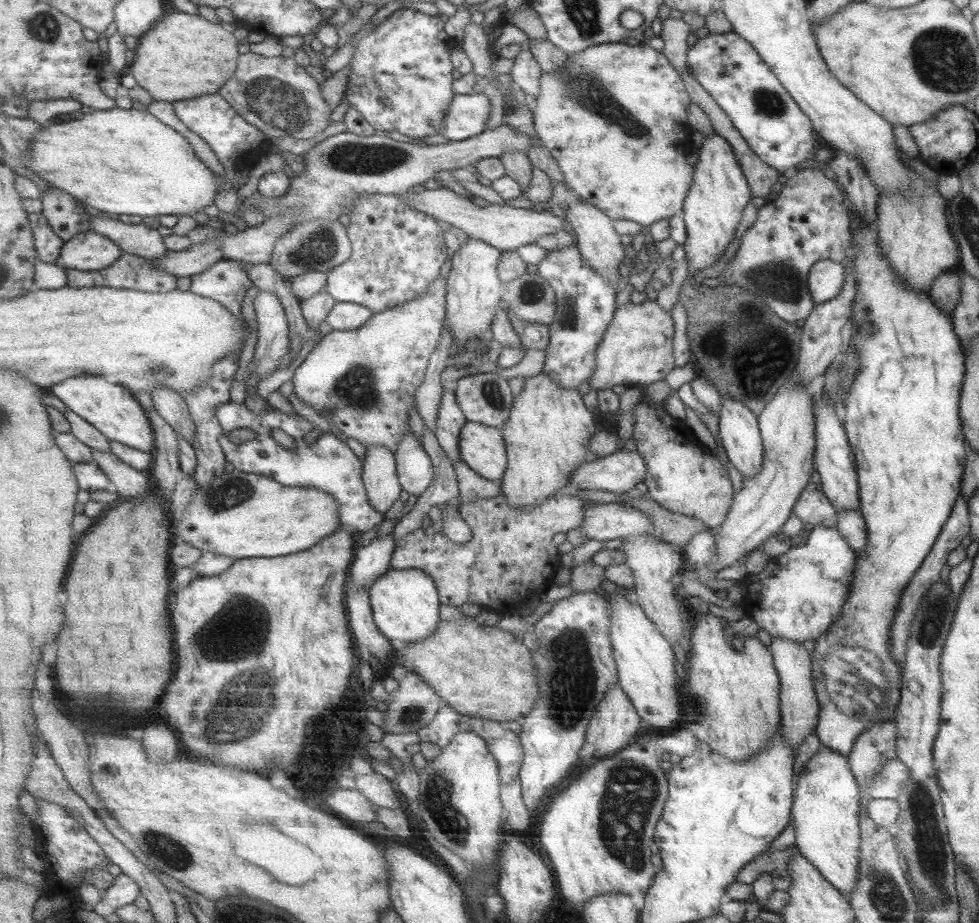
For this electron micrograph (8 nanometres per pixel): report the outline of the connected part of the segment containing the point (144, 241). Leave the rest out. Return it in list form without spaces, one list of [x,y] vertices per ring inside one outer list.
[[[93,216],[93,230],[114,239],[125,253],[158,259],[168,256],[172,251],[160,230],[144,223],[128,224],[119,218]]]

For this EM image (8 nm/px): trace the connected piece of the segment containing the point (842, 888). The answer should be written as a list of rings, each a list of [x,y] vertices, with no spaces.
[[[821,746],[803,766],[791,809],[796,830],[795,846],[849,900],[859,879],[860,797],[860,789],[851,773],[847,756]]]

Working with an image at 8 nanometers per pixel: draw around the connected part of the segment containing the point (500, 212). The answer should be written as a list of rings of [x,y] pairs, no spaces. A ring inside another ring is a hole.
[[[442,187],[437,190],[426,190],[419,194],[415,192],[404,193],[402,196],[415,208],[435,216],[441,222],[446,222],[465,230],[471,238],[484,240],[492,246],[501,248],[503,251],[517,251],[527,244],[537,243],[548,234],[554,234],[566,230],[571,224],[568,216],[556,216],[547,209],[537,212],[534,209],[516,208],[516,206],[502,206],[490,204],[487,207],[474,204],[472,198],[462,197],[458,193]]]

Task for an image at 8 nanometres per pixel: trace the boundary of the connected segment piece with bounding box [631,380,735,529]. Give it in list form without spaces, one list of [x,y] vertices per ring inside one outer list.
[[[667,381],[638,385],[638,388],[641,398],[633,407],[635,422],[631,436],[647,466],[643,480],[648,486],[646,495],[672,512],[697,518],[713,529],[720,527],[735,495],[728,469],[696,439],[684,420],[668,413],[664,400],[674,393]]]

